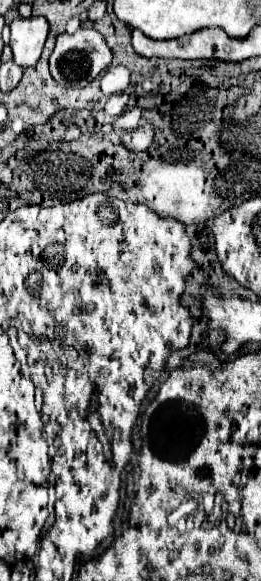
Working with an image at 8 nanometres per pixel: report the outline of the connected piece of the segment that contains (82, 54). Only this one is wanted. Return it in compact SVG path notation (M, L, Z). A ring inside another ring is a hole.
M80 28L74 34L62 32L56 38L54 52L50 56L50 74L64 88L84 88L112 62L112 52L104 42L104 36L92 28Z

